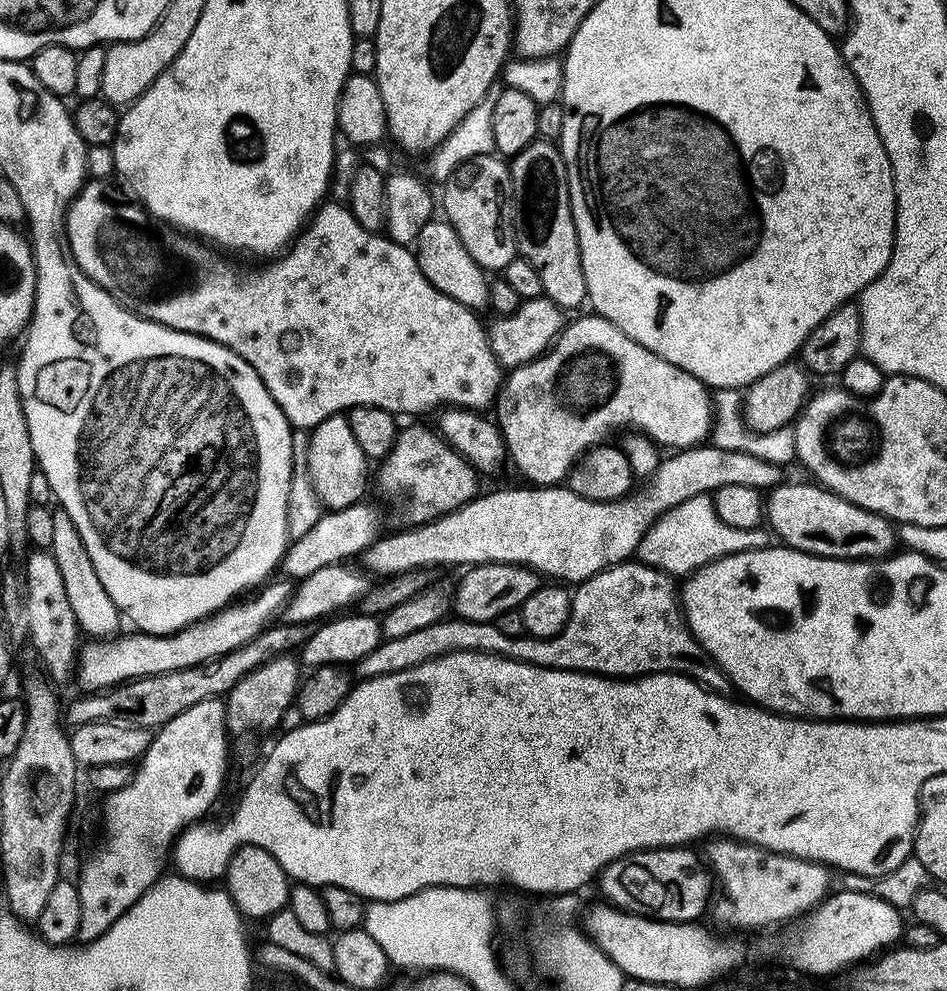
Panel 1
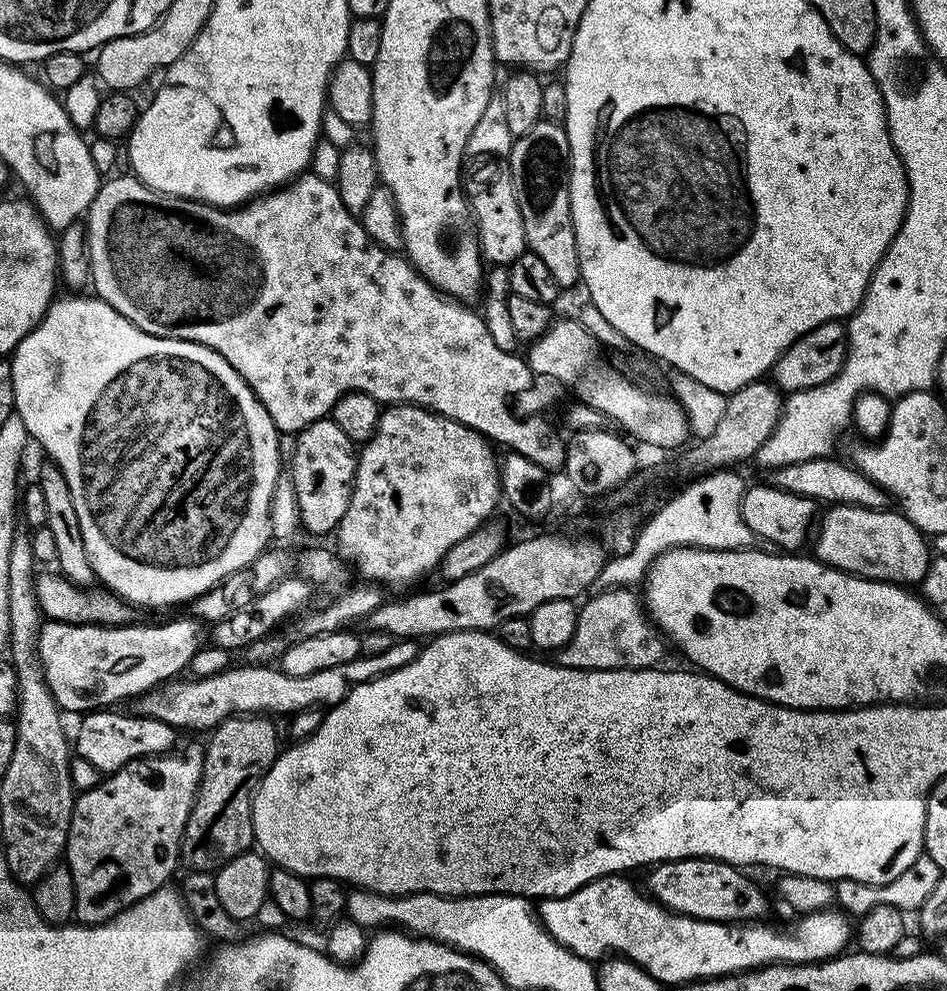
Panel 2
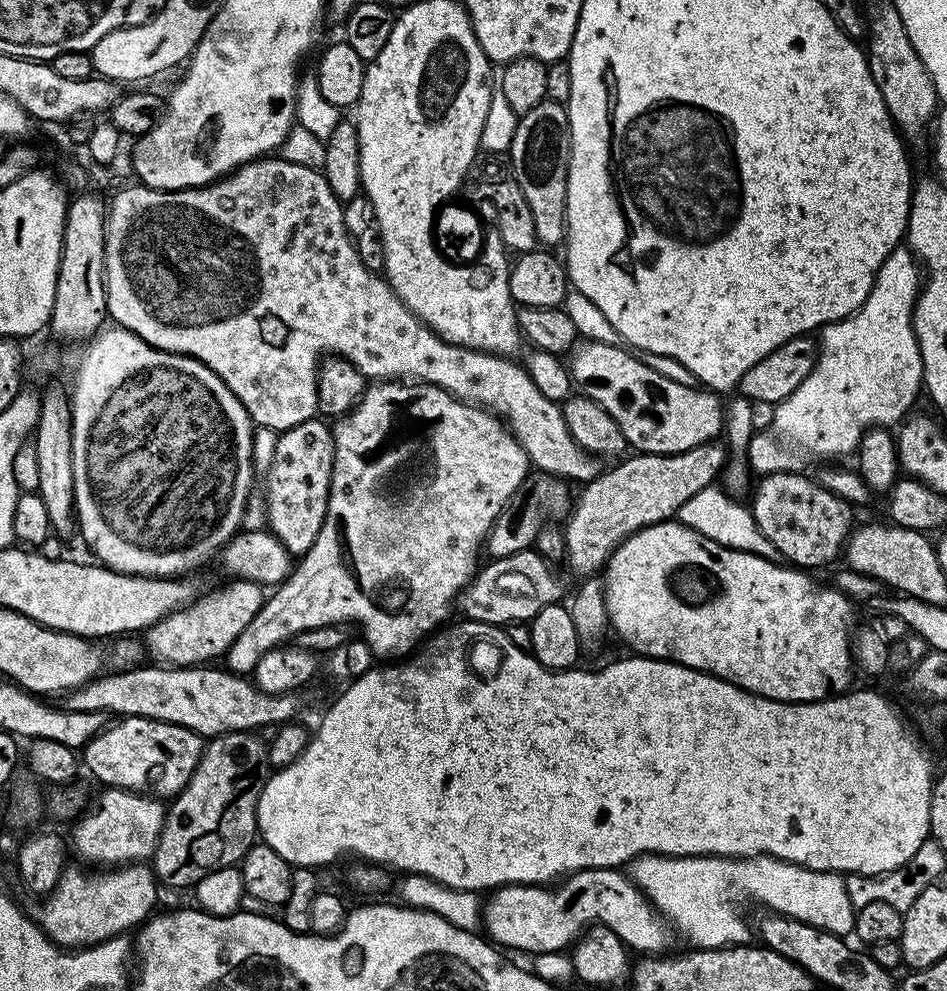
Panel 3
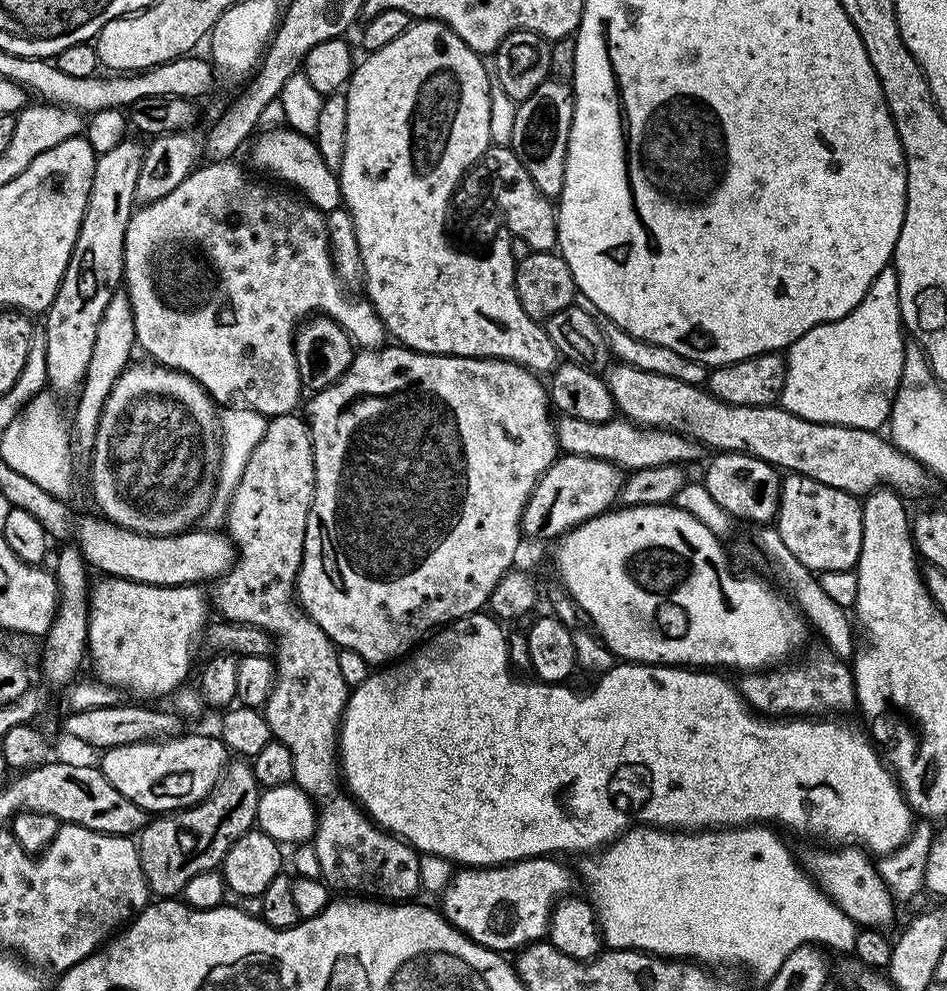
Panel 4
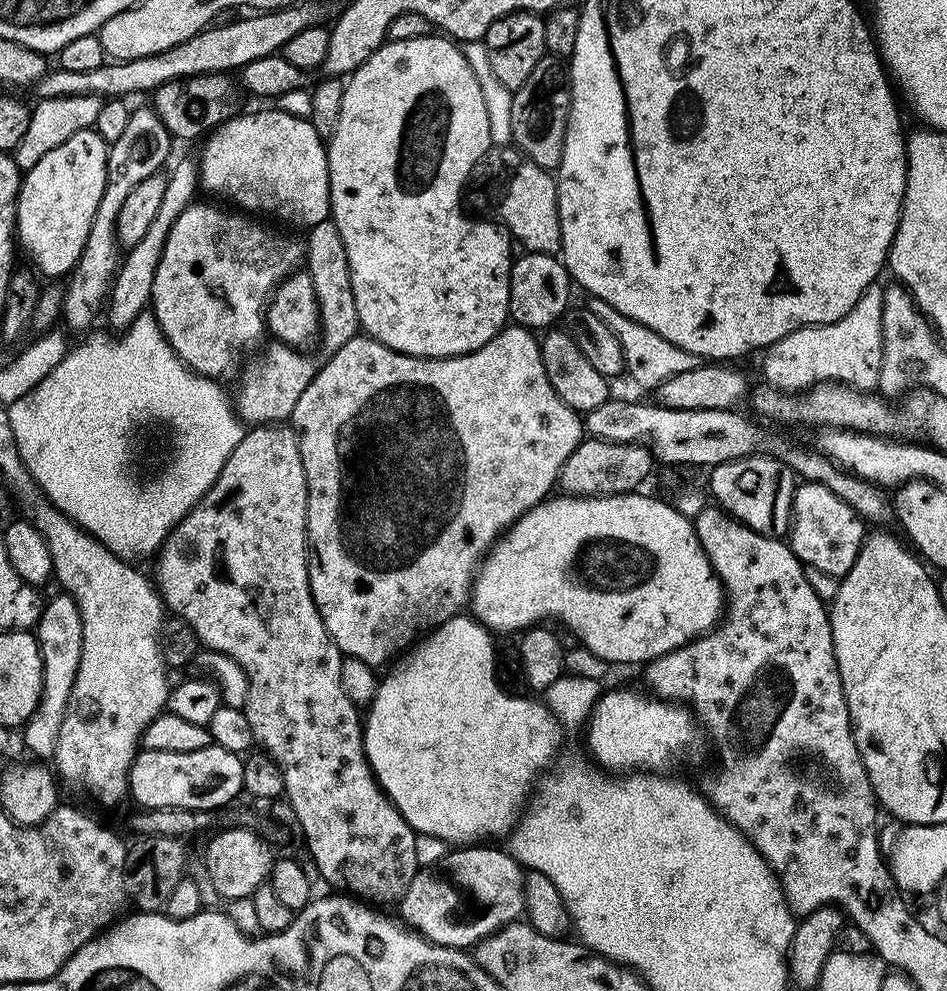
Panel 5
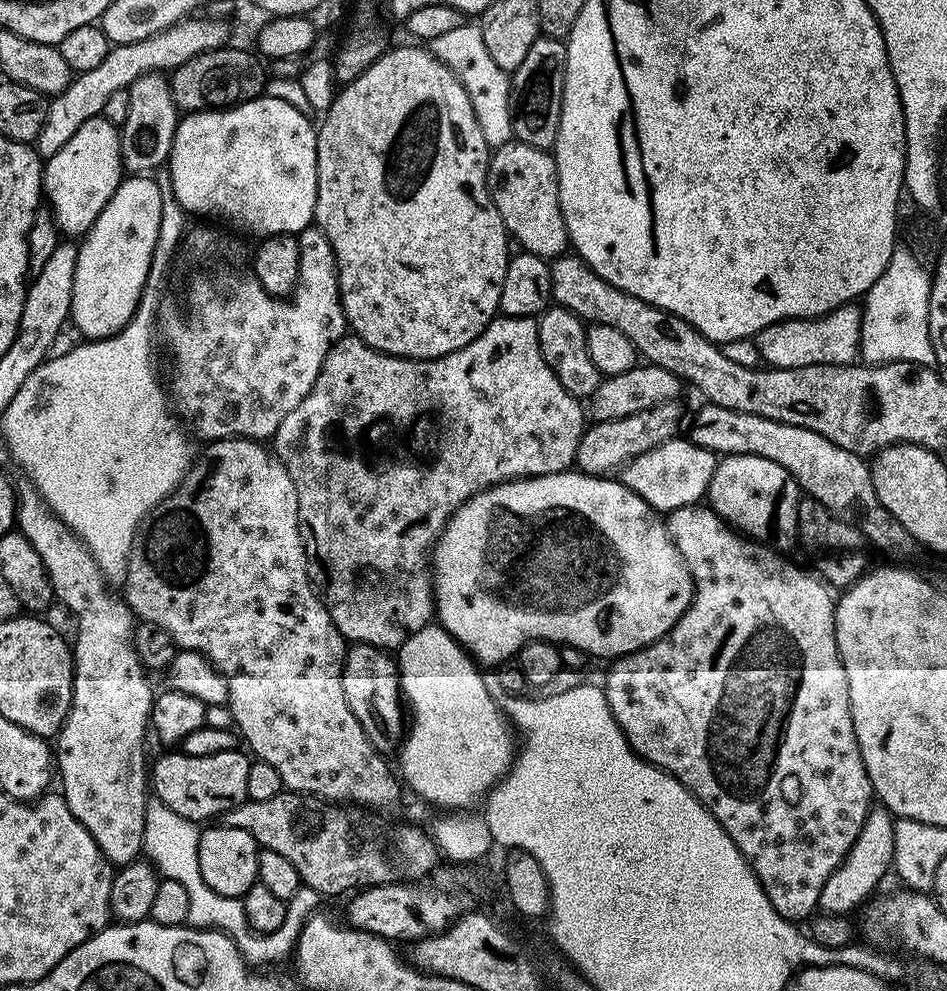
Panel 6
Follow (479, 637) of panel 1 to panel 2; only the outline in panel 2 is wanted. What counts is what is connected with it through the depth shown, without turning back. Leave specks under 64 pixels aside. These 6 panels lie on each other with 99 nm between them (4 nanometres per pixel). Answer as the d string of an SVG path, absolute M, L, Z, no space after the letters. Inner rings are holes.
M627 587L609 588L606 592L589 595L583 601L585 604L579 605L574 638L558 652L558 662L563 668L655 668L663 661L660 659L664 656L665 637L652 623L641 597L632 592ZM412 638L397 639L390 646L390 650L382 650L382 654L373 656L360 656L354 662L346 662L342 666L329 666L326 670L318 670L318 674L306 674L305 676L291 676L281 672L279 667L254 664L251 666L239 666L240 668L228 668L225 672L216 672L213 676L200 676L197 680L184 680L185 678L173 678L163 684L157 684L143 695L135 697L135 715L149 716L152 720L166 722L177 730L183 728L205 728L211 730L217 728L224 720L231 716L241 714L272 714L268 712L288 712L295 714L307 708L319 708L327 710L335 708L360 684L370 682L387 672L398 670L410 662L420 653L421 645Z

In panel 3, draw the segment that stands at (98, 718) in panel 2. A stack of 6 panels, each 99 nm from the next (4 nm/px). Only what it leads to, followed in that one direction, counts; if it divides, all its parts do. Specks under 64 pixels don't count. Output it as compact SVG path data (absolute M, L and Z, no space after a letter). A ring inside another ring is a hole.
M125 716L100 729L82 749L82 764L108 788L128 789L155 798L175 798L190 782L206 740L177 724L141 716Z

